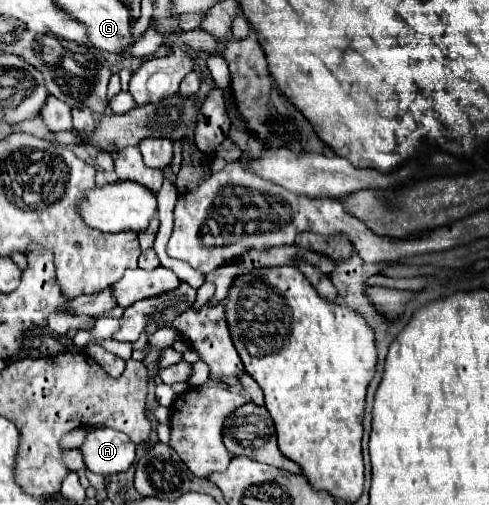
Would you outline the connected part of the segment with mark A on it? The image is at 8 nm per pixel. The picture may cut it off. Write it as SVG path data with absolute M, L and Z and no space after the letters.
M99 427L95 431L89 429L81 451L87 469L101 475L127 471L135 461L133 441L125 433L107 427Z

